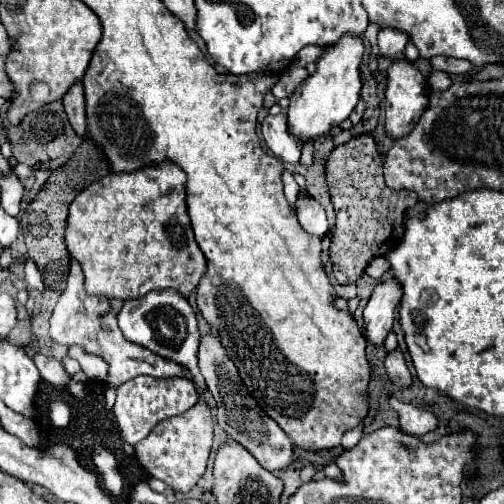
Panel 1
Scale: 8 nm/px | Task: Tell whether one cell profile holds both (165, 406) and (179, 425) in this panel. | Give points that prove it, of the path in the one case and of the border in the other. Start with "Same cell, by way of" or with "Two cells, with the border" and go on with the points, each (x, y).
Two cells, with the border (150, 432), (160, 422), (175, 415), (184, 414), (184, 412), (190, 410), (197, 403)

